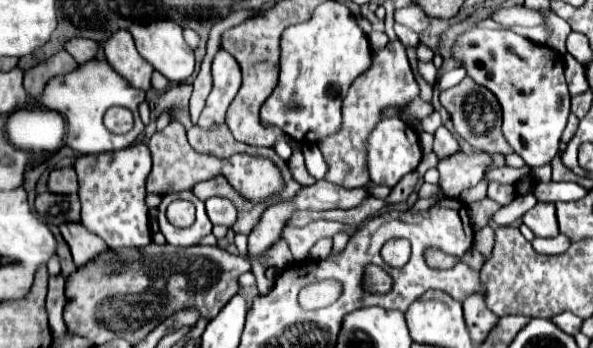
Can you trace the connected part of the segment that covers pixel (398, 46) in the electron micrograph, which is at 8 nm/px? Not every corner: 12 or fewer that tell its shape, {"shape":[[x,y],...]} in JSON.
{"shape":[[388,42],[318,142],[324,180],[362,188],[366,136],[386,106],[418,96],[404,44]]}

